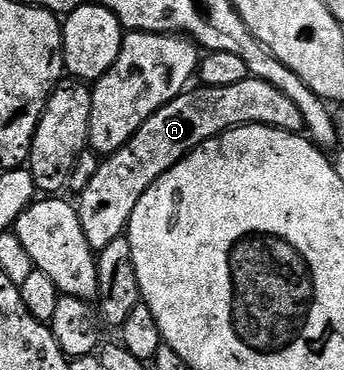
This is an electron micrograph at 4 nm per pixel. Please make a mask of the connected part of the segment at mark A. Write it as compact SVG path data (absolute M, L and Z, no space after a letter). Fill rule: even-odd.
M249 77L234 85L200 85L197 88L197 91L185 90L184 94L174 97L174 101L159 107L140 126L138 133L134 133L134 137L122 145L122 149L101 162L98 173L90 177L90 185L79 192L82 233L86 235L93 252L106 249L110 241L121 238L127 232L134 205L138 205L142 193L146 193L146 189L150 189L150 185L156 183L162 173L214 136L234 127L247 127L254 123L263 127L277 127L280 131L304 131L298 105L294 105L294 101L290 101L282 89L274 89L274 85L266 85L266 81Z

